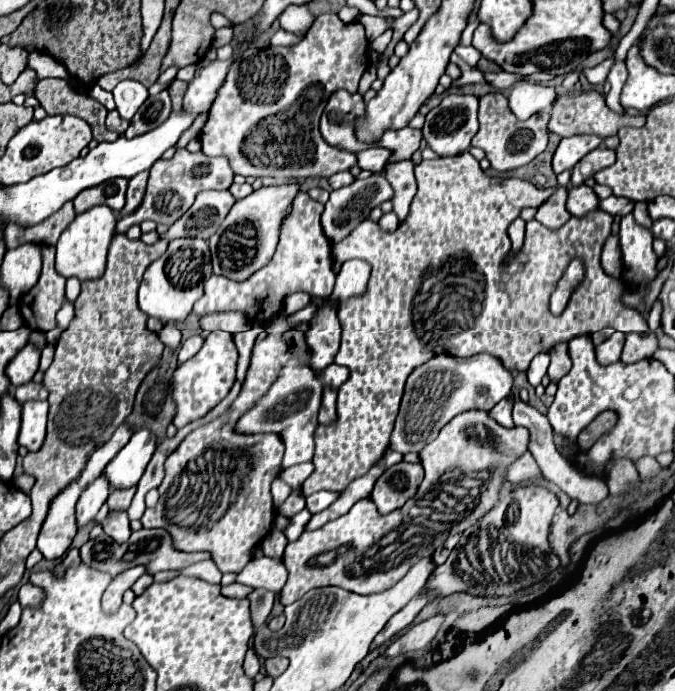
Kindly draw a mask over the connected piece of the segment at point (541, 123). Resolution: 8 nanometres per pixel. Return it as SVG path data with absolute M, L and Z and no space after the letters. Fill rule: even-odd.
M491 92L479 98L479 132L473 136L473 146L483 148L491 168L505 172L529 164L547 148L547 122L549 112L533 114L529 120L517 120L507 106L507 98L499 92Z

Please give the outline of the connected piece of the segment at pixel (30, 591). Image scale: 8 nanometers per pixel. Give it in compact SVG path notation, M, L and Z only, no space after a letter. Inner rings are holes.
M33 584L21 586L21 590L19 590L19 604L21 606L37 606L37 604L41 604L41 600L43 600L41 588L37 588Z

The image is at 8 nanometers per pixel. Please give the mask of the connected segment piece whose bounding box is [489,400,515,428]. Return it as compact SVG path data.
M501 400L491 412L489 412L489 416L493 416L501 426L505 426L505 428L513 428L515 424L513 424L513 420L511 420L511 402L509 400Z

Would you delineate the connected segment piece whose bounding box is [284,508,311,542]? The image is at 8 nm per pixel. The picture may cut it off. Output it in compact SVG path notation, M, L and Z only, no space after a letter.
M306 508L291 518L290 525L284 530L284 534L289 542L295 541L300 537L310 518L311 513Z

